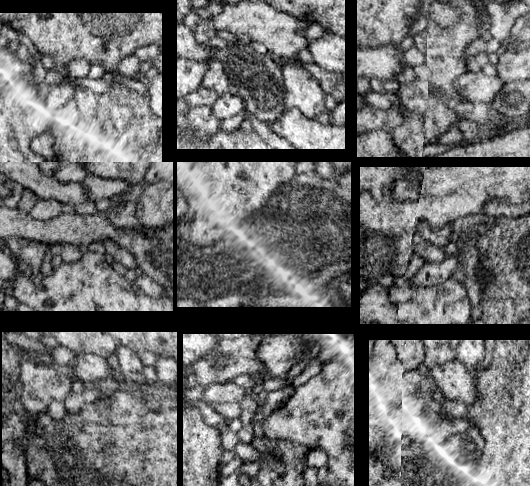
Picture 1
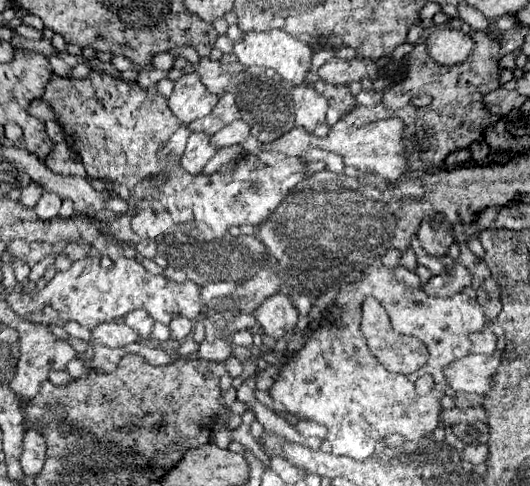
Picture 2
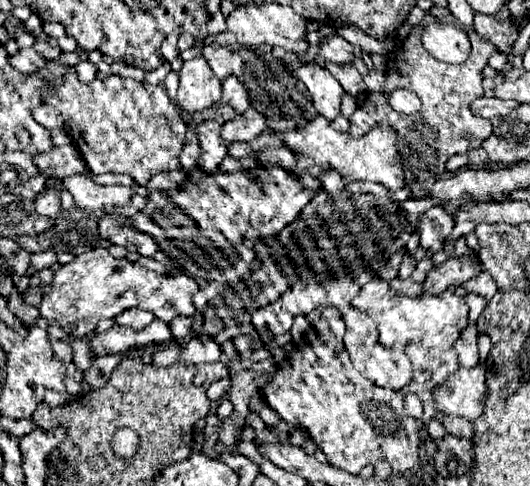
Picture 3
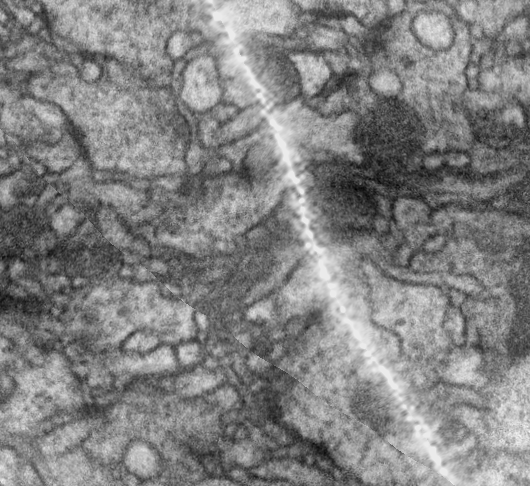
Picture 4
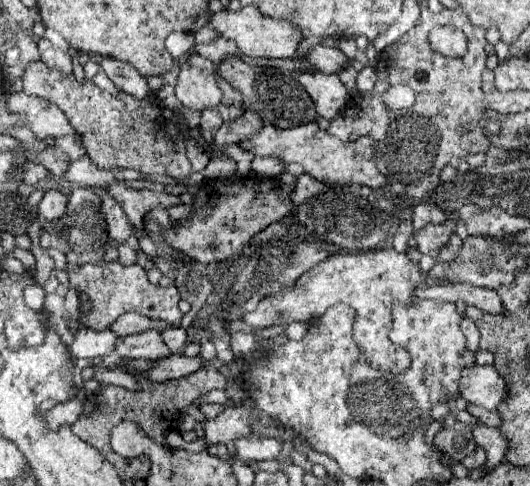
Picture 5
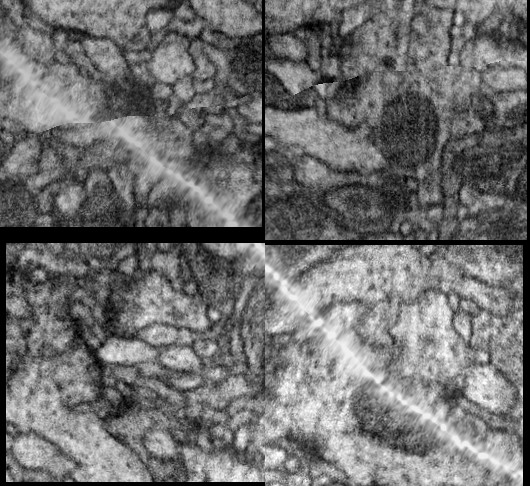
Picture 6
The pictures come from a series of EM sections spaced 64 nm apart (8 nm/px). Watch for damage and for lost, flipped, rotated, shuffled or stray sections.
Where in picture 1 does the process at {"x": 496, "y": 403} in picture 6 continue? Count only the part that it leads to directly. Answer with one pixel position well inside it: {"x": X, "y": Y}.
{"x": 455, "y": 381}

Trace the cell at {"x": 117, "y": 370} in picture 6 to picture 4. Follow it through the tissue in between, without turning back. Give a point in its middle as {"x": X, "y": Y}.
{"x": 133, "y": 366}

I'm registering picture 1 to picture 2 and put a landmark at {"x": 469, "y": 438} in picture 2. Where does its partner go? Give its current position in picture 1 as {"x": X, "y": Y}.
{"x": 464, "y": 452}

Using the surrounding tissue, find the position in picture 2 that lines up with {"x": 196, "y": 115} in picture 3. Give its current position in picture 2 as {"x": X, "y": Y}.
{"x": 186, "y": 124}

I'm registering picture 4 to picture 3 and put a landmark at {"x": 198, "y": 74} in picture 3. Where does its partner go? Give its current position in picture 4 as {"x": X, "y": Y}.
{"x": 203, "y": 74}

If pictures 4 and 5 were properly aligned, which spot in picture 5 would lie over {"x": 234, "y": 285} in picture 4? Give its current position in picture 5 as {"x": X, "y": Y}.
{"x": 237, "y": 292}

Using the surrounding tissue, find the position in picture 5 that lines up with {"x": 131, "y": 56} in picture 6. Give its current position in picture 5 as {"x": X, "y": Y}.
{"x": 153, "y": 79}

